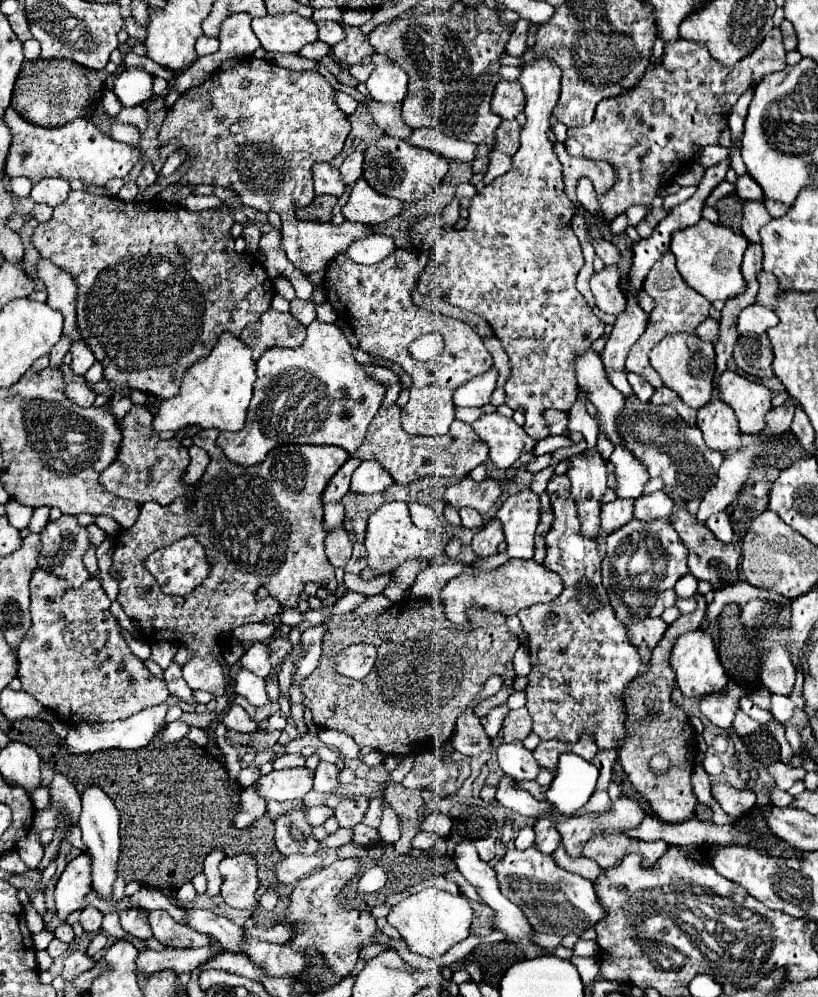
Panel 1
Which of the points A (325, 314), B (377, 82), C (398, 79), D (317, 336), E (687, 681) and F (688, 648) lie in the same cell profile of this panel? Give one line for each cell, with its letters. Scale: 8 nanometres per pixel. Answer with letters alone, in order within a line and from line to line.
A
B C
D
E F

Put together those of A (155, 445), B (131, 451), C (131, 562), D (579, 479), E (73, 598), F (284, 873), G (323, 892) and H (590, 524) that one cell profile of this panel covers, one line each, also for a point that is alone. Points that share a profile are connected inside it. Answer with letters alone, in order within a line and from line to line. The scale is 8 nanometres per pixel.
A B
C
D H
E
F
G

